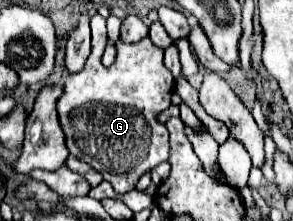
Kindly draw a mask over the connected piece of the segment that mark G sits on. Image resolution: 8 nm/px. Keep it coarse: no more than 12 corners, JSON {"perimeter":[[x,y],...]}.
{"perimeter":[[105,18],[67,72],[57,114],[69,154],[117,194],[167,160],[173,76],[149,37]]}

